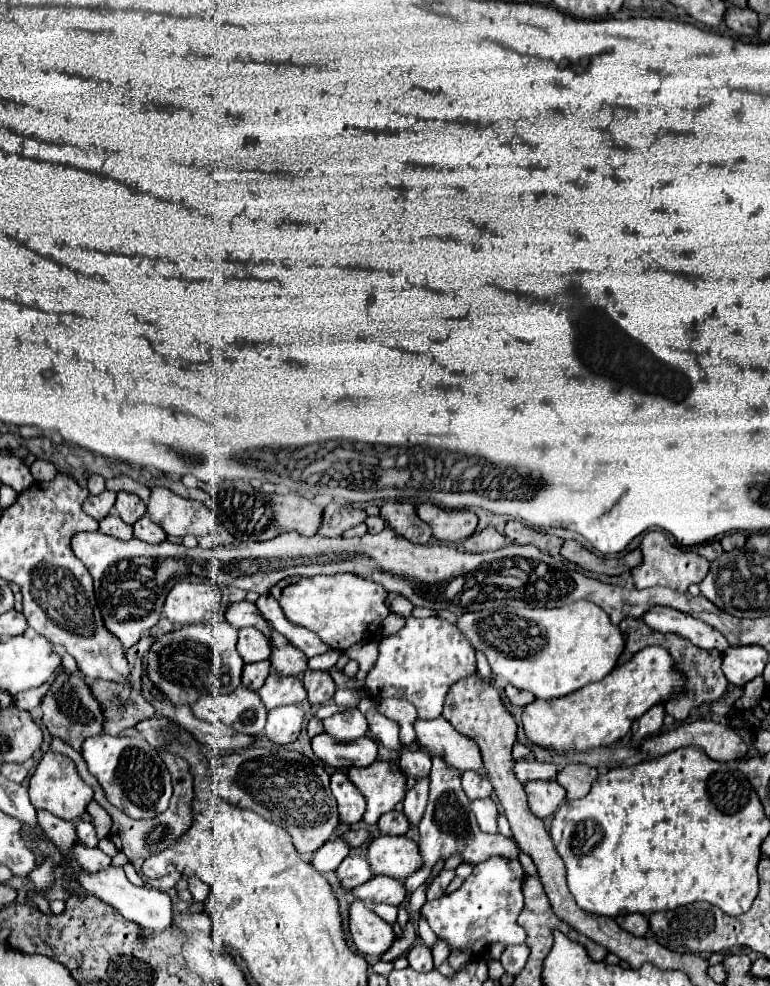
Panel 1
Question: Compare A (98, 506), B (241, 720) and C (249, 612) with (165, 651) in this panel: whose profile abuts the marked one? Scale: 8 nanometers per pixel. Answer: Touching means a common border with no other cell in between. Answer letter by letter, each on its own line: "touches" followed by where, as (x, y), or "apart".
A: apart
B: touches (214, 694)
C: touches (232, 626)

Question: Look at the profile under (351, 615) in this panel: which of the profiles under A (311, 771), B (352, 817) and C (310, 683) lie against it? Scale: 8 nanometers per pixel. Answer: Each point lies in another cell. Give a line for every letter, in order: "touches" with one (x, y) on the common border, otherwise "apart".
A: apart
B: apart
C: apart

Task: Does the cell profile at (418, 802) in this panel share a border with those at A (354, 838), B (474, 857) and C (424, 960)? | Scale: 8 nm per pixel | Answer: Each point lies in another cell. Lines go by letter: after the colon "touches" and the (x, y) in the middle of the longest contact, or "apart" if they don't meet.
A: apart
B: touches (426, 803)
C: apart

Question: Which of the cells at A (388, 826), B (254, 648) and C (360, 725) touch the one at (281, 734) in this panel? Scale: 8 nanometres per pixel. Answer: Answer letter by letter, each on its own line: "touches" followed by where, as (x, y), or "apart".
A: apart
B: apart
C: apart

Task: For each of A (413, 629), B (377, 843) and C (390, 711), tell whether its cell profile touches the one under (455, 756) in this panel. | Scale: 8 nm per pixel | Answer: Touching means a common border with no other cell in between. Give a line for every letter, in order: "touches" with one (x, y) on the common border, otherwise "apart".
A: touches (430, 718)
B: apart
C: touches (415, 729)

